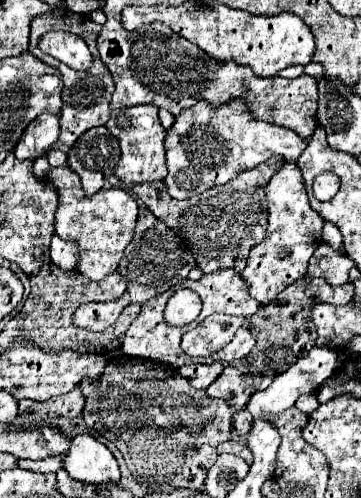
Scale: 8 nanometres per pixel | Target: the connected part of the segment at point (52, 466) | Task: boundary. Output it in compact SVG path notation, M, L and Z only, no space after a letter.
M48 456L44 460L18 460L20 468L34 472L58 472L62 468L62 456Z

